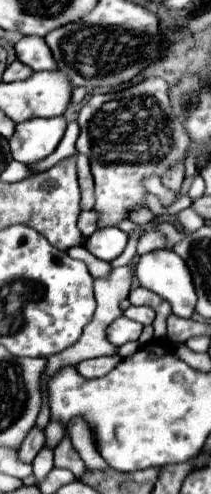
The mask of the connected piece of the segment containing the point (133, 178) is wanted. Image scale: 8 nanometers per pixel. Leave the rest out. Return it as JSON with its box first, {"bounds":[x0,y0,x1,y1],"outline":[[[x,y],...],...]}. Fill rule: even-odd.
{"bounds":[77,78,189,228],"outline":[[[147,78],[131,88],[125,88],[121,92],[113,94],[95,94],[89,98],[89,102],[81,108],[77,116],[77,124],[81,128],[79,138],[77,138],[77,152],[87,154],[91,162],[91,174],[95,178],[95,208],[99,218],[97,218],[97,228],[107,228],[107,226],[117,226],[123,220],[129,220],[129,216],[141,208],[147,208],[145,196],[149,194],[143,186],[143,180],[151,174],[163,176],[169,168],[171,162],[177,162],[179,158],[187,156],[189,148],[189,138],[187,130],[183,130],[183,122],[175,118],[175,112],[171,110],[171,98],[169,98],[169,84],[161,78]]]}

